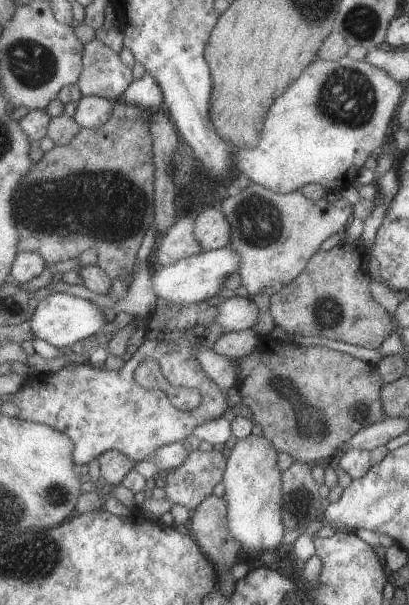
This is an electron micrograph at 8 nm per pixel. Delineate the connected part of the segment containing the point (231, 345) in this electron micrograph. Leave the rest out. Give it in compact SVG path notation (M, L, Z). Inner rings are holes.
M251 328L223 334L211 348L217 355L240 360L249 355L260 343L260 336Z

